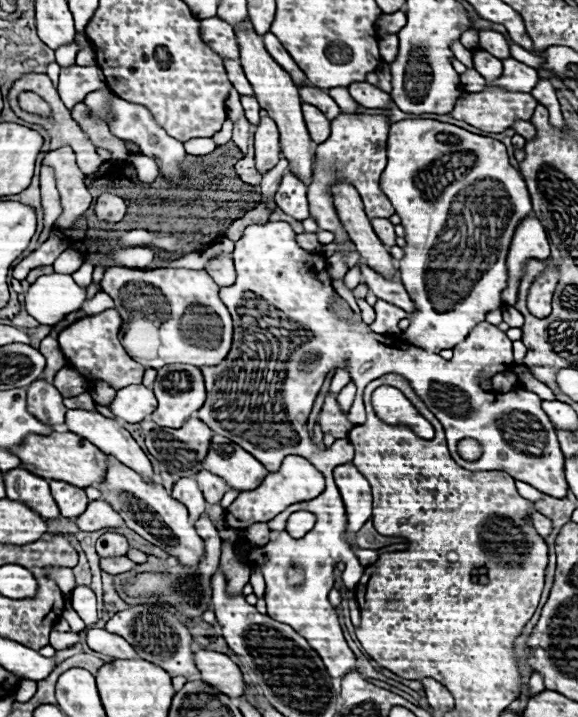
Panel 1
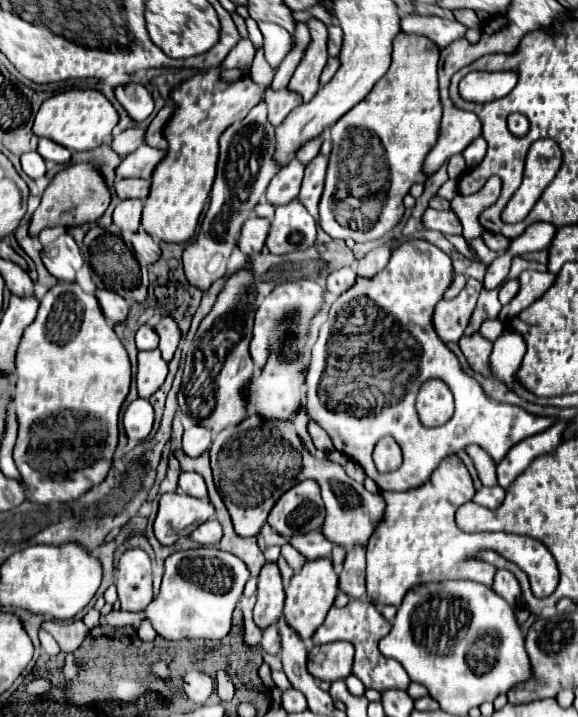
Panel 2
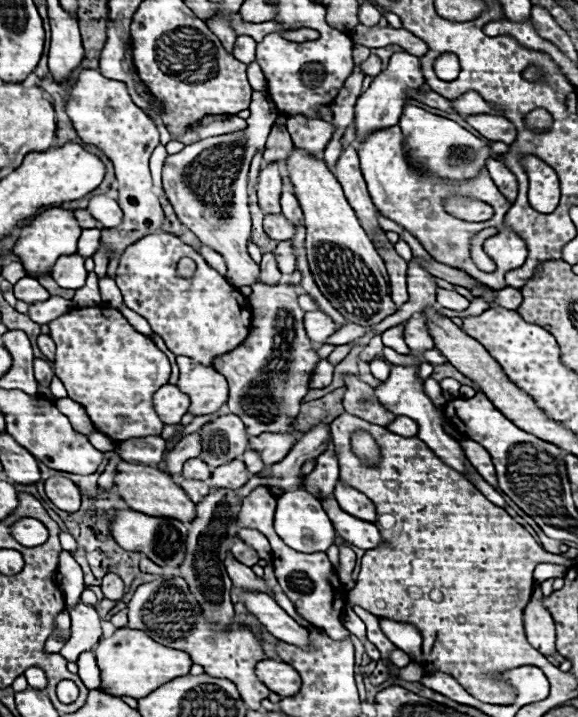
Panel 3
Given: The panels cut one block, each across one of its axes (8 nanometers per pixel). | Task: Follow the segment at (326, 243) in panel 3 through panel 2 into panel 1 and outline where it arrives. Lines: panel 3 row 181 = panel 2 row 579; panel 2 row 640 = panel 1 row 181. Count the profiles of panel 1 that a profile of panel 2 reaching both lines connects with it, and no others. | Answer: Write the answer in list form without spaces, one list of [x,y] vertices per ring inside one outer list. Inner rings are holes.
[[[250,18],[238,22],[234,26],[234,32],[236,32],[238,46],[240,46],[240,64],[244,68],[244,74],[250,80],[260,106],[278,124],[282,154],[290,162],[290,166],[294,166],[292,172],[296,176],[300,176],[304,182],[308,182],[312,176],[312,158],[314,156],[310,152],[310,136],[308,136],[308,130],[306,130],[306,124],[302,118],[302,102],[298,96],[298,88],[292,82],[292,78],[288,76],[288,72],[284,72],[284,68],[280,68],[276,64],[276,60],[272,60],[272,56],[268,56],[262,36],[256,36]]]

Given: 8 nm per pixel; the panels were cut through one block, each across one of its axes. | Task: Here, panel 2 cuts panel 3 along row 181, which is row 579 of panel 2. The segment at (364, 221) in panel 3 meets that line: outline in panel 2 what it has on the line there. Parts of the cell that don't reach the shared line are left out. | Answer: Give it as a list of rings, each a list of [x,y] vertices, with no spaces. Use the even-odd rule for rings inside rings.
[[[354,546],[348,550],[344,568],[340,572],[340,590],[346,592],[350,598],[364,598],[364,568],[366,568],[366,550],[362,546]]]

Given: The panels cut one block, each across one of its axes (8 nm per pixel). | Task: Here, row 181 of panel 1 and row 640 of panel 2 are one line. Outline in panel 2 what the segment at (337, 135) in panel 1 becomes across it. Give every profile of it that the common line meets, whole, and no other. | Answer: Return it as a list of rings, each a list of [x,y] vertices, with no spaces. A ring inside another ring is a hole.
[[[350,600],[344,608],[336,608],[336,606],[330,608],[324,624],[312,636],[312,642],[314,646],[319,646],[336,642],[336,640],[348,640],[356,648],[352,674],[358,680],[362,680],[362,684],[366,688],[374,688],[378,692],[384,692],[384,690],[408,690],[410,678],[408,678],[406,670],[396,660],[386,658],[378,650],[378,642],[390,632],[390,628],[392,628],[392,624],[382,618],[378,608],[370,600]]]

